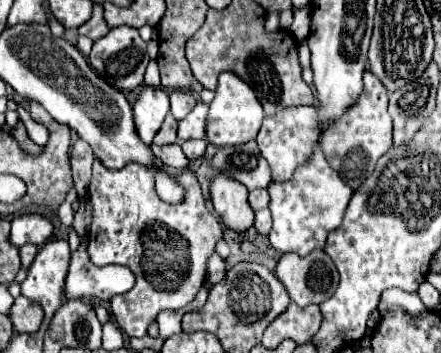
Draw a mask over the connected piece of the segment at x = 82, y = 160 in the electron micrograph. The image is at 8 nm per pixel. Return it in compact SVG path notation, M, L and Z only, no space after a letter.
M77 139L75 145L71 147L71 173L73 173L75 191L77 191L79 199L83 199L87 195L93 161L95 161L95 155L93 155L91 147L83 139Z

